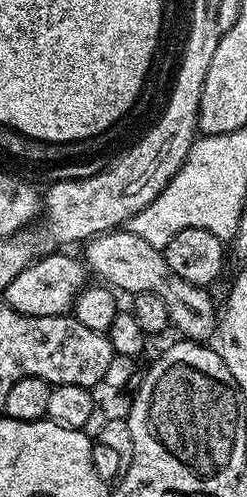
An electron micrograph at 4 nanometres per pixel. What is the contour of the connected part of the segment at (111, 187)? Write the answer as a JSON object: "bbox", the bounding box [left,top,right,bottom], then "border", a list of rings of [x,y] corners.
{"bbox":[41,76,205,244],"border":[[[199,76],[195,88],[177,88],[179,80],[171,80],[163,112],[155,124],[129,150],[125,151],[109,168],[77,180],[63,180],[50,186],[44,198],[41,198],[41,208],[45,214],[45,236],[51,244],[69,244],[71,242],[88,241],[106,231],[120,227],[125,220],[146,211],[153,204],[157,194],[171,181],[173,174],[184,162],[195,140],[200,106],[200,92],[204,88],[205,76]]]}

